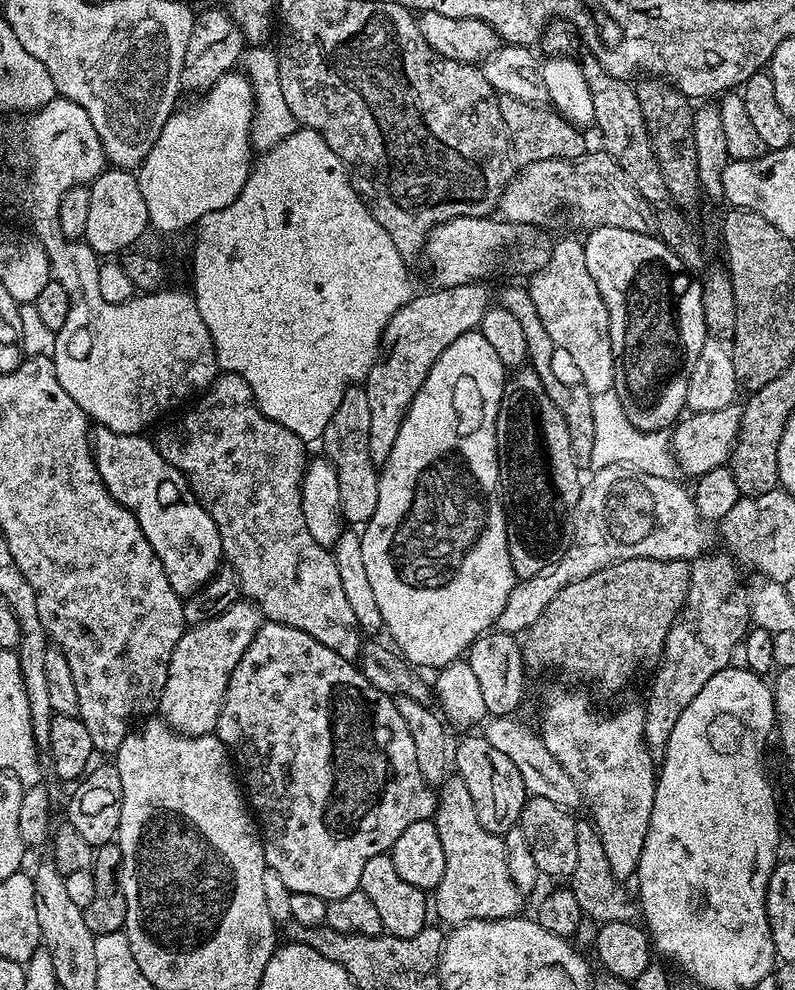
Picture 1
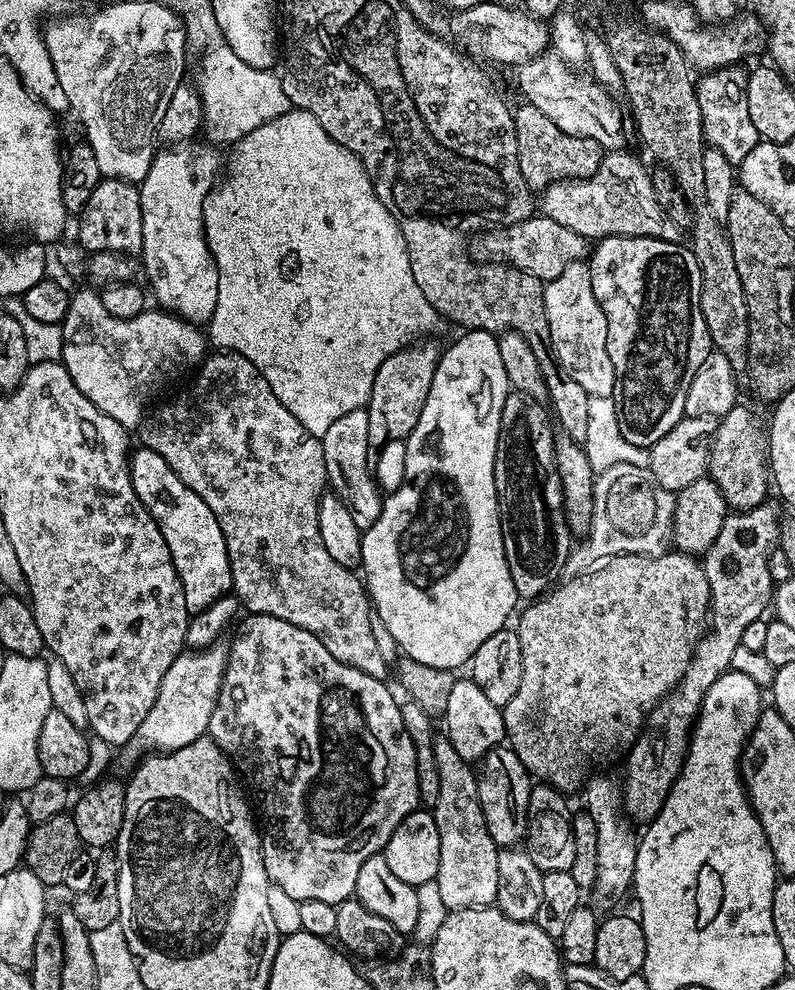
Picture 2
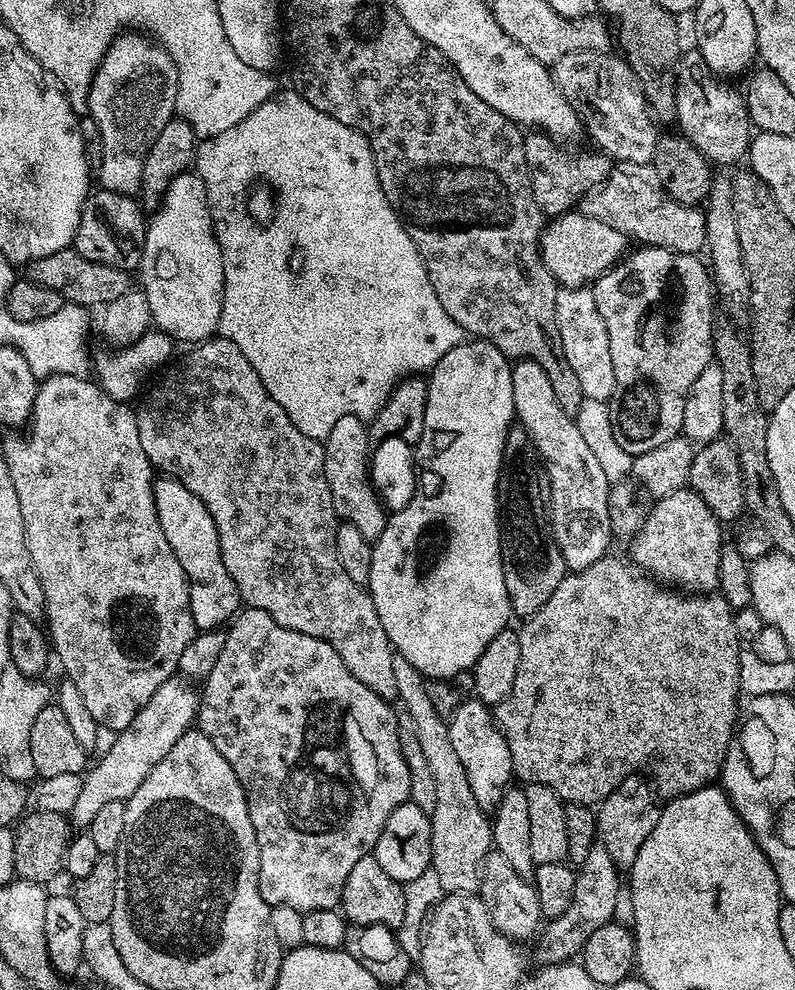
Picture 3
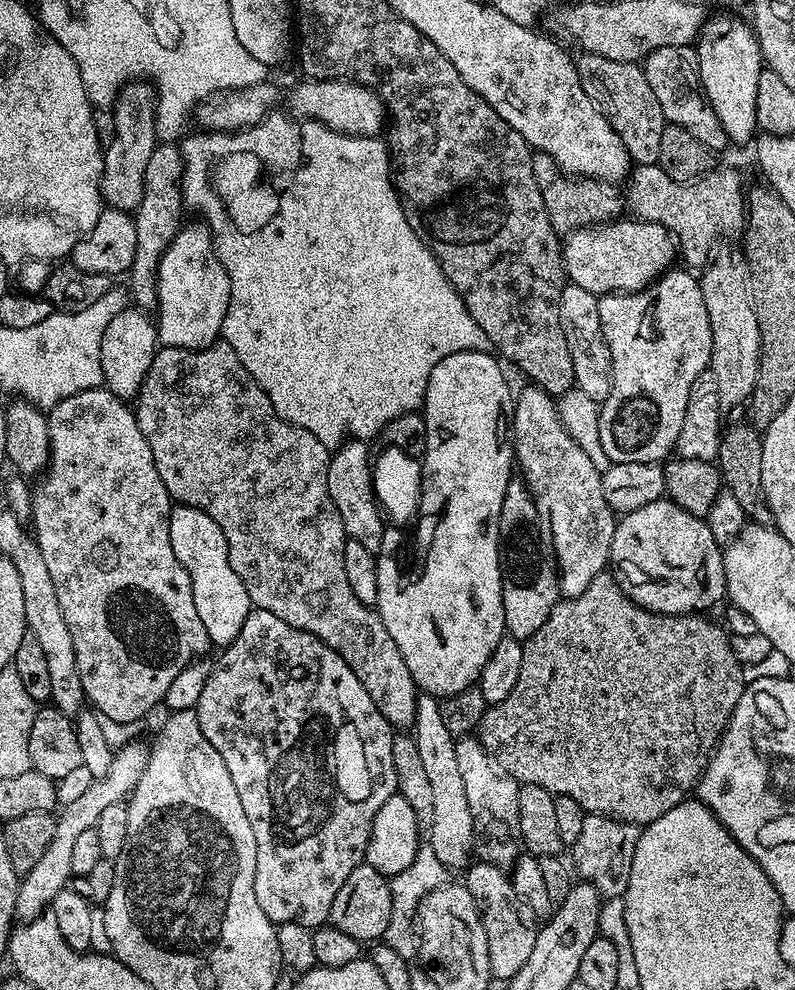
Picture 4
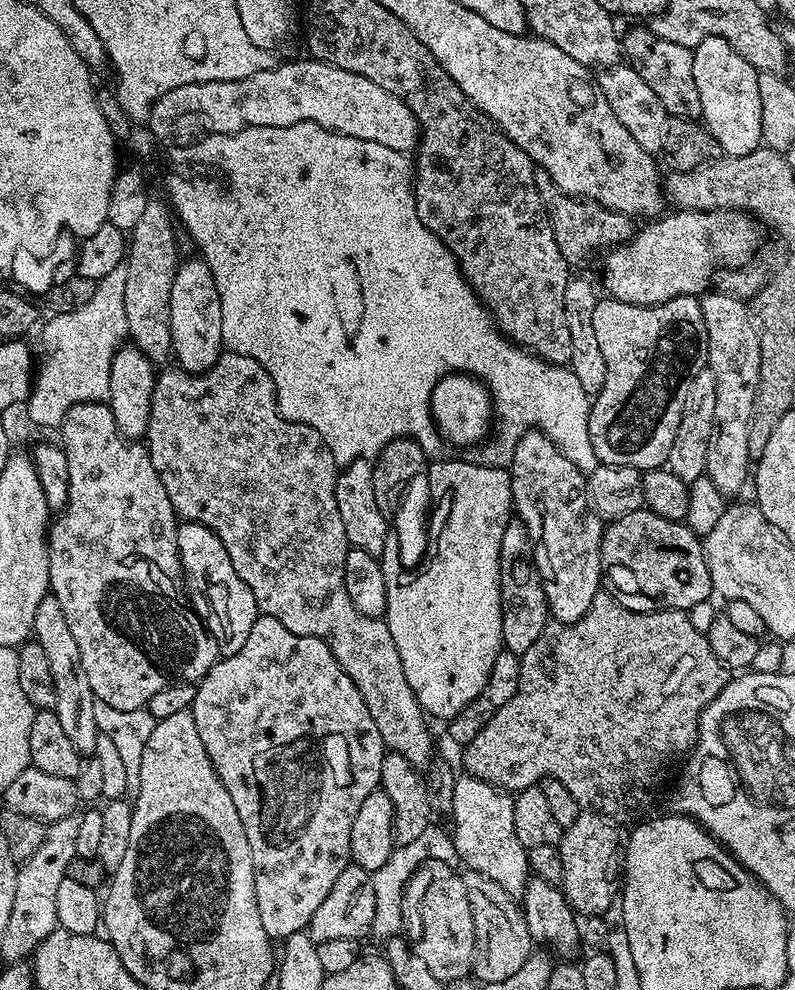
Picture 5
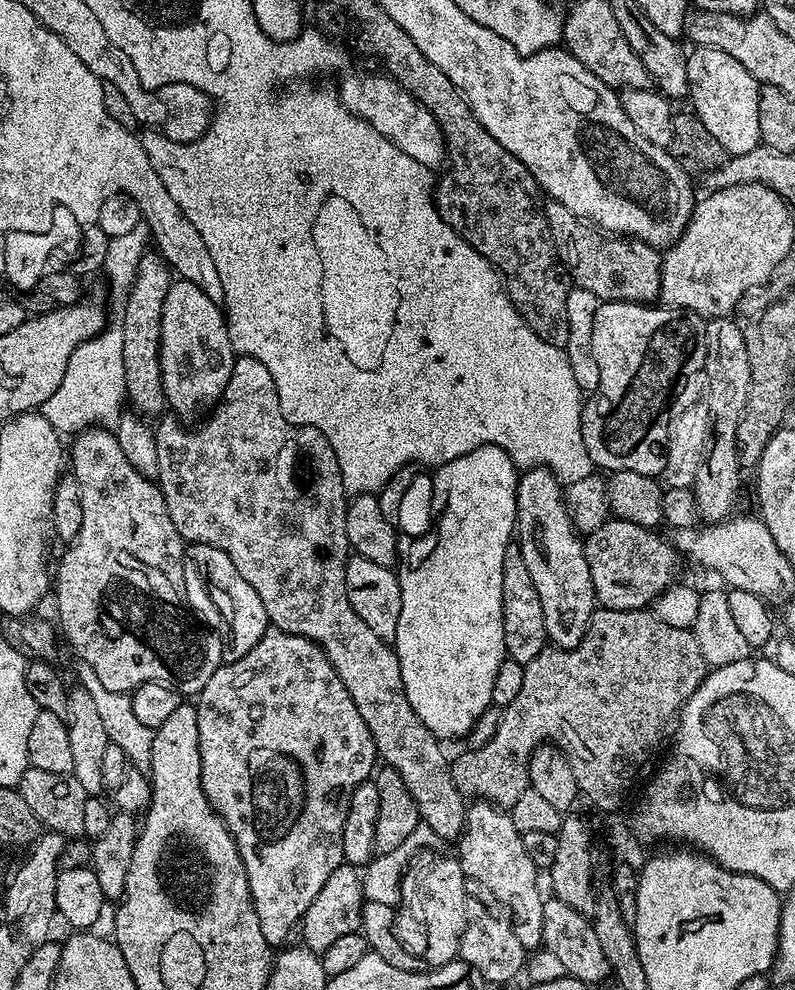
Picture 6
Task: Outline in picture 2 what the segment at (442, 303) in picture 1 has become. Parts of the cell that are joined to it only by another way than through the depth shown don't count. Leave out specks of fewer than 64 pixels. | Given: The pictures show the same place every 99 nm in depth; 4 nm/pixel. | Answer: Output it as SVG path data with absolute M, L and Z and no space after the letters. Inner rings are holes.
M428 338L390 354L390 358L378 366L366 405L370 418L369 453L377 454L388 442L407 440L414 426L418 426L418 417L422 415L422 406L426 406L430 382L434 382L434 370L440 361L441 351L441 345L436 345L432 338Z

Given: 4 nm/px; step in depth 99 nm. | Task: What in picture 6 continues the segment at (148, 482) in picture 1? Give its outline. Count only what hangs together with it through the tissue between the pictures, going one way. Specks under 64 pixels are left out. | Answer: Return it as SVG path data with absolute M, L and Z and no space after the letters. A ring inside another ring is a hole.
M188 544L186 560L198 575L204 579L204 588L212 599L212 608L220 619L218 635L224 646L224 660L237 660L242 654L250 654L254 646L267 634L270 621L266 614L266 606L262 606L262 598L254 591L254 586L238 574L234 562L230 562L230 554L218 550L218 546L209 544Z

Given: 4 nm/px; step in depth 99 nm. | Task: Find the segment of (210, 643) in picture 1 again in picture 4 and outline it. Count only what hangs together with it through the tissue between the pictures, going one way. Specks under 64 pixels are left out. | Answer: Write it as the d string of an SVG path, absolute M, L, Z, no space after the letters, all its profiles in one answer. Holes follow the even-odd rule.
M131 742L115 749L114 758L110 762L110 770L107 771L106 776L93 779L92 785L75 802L63 805L59 809L54 826L54 838L50 840L50 846L46 846L46 854L42 854L42 858L38 858L38 863L34 866L34 870L27 872L19 881L16 890L15 919L17 921L27 922L38 918L51 905L52 899L63 888L69 887L73 877L70 870L70 858L76 839L84 831L95 828L100 815L108 807L114 806L114 802L127 801L142 778L142 770L146 770L150 748L147 743L140 743Z

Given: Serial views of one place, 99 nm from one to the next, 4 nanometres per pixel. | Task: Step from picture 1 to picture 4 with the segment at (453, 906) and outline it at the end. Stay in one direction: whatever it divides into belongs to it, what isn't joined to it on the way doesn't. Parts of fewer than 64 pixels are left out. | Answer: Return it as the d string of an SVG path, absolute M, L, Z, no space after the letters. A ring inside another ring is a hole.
M420 694L416 697L416 713L411 726L411 735L416 737L418 754L422 754L422 767L426 769L426 779L430 781L430 791L434 801L434 814L426 844L449 870L467 869L474 856L476 831L474 820L470 818L470 805L466 803L466 790L462 787L462 774L458 771L458 762L454 759L457 737L446 730L442 722L441 701L437 697Z

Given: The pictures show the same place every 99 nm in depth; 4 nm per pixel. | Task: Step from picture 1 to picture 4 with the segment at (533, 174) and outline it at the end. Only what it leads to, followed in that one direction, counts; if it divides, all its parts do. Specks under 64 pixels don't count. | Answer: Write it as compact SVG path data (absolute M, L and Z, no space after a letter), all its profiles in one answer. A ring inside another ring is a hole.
M636 164L631 169L627 181L627 199L639 219L650 224L661 224L667 232L671 232L679 255L689 269L700 270L707 265L710 253L717 247L720 235L727 230L745 211L746 184L732 168L720 168L705 172L698 180L681 182L671 180L657 164Z

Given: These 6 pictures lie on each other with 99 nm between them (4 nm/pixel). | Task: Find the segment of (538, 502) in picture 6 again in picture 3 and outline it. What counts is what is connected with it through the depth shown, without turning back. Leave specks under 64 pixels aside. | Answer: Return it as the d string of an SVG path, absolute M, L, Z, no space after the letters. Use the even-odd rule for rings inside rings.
M516 360L512 364L512 389L514 390L515 419L526 429L528 437L532 439L532 445L536 448L537 457L548 478L550 490L548 510L552 514L554 538L558 542L558 550L562 550L565 569L581 572L609 555L608 543L613 543L614 540L608 509L610 481L606 478L601 464L598 463L598 457L590 451L586 438L582 438L582 430L578 430L574 417L566 414L566 410L562 410L562 405L558 403L558 397L554 394L554 386L550 386L550 374L546 374L546 370L538 366L538 362Z

